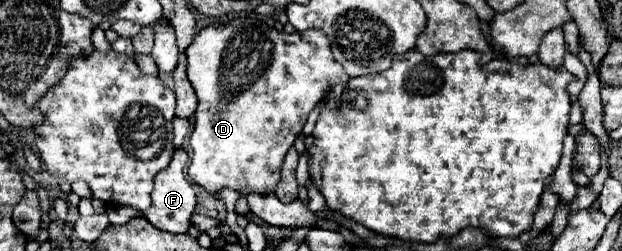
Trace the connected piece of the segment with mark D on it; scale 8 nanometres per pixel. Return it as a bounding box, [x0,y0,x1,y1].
[186,24,350,194]

